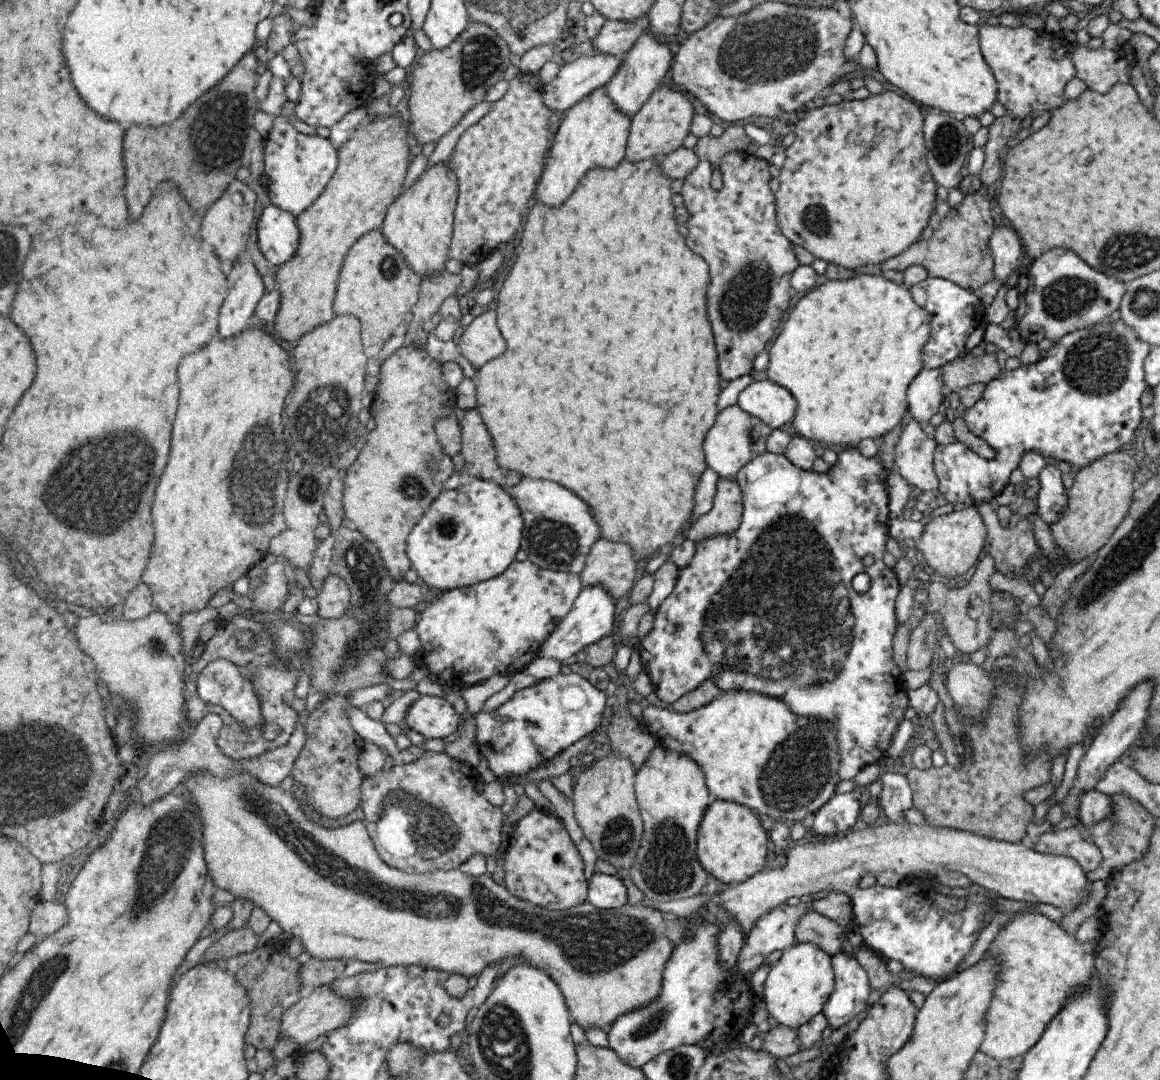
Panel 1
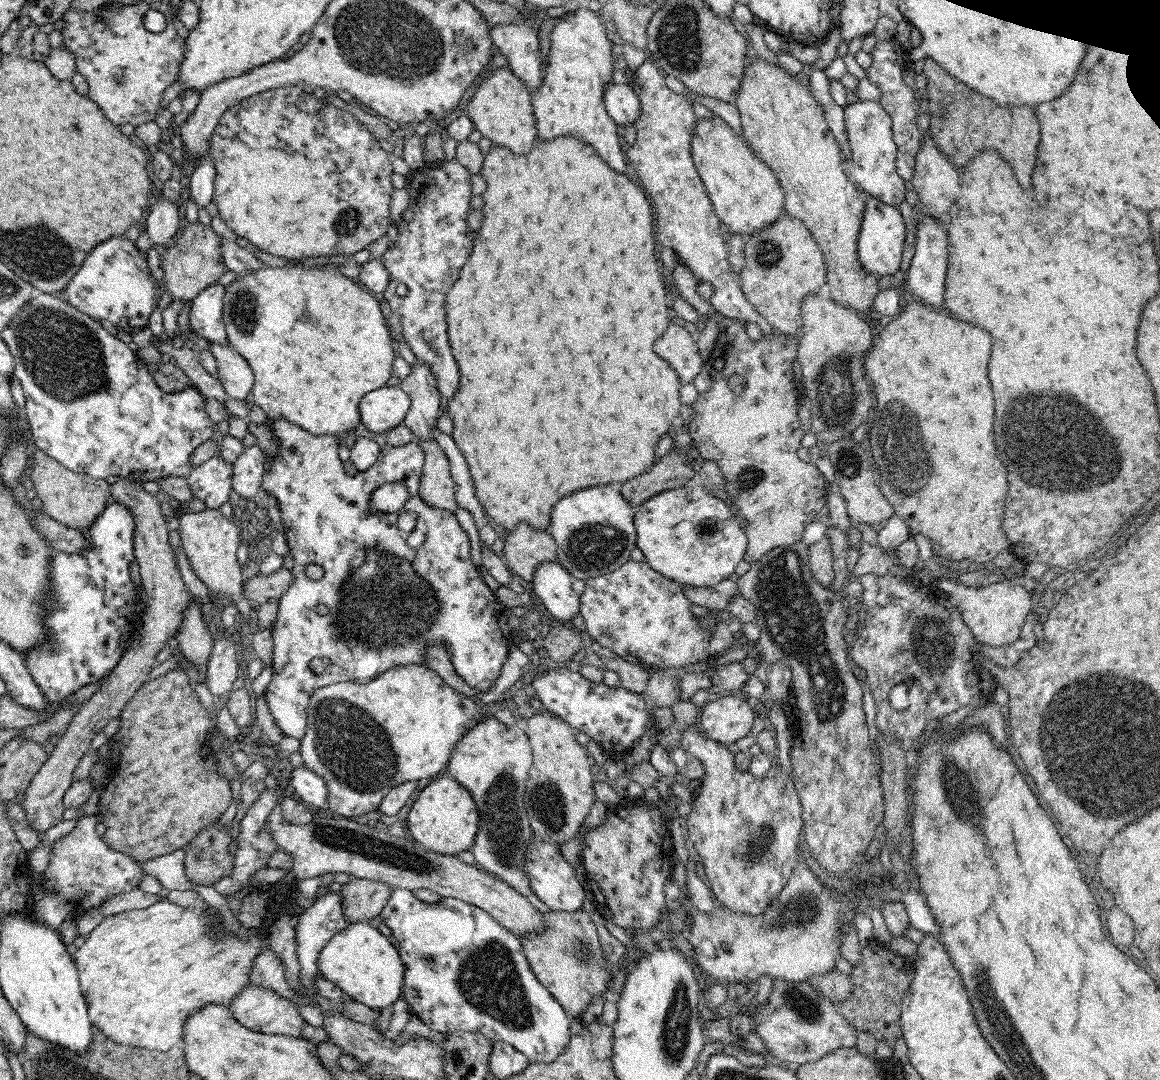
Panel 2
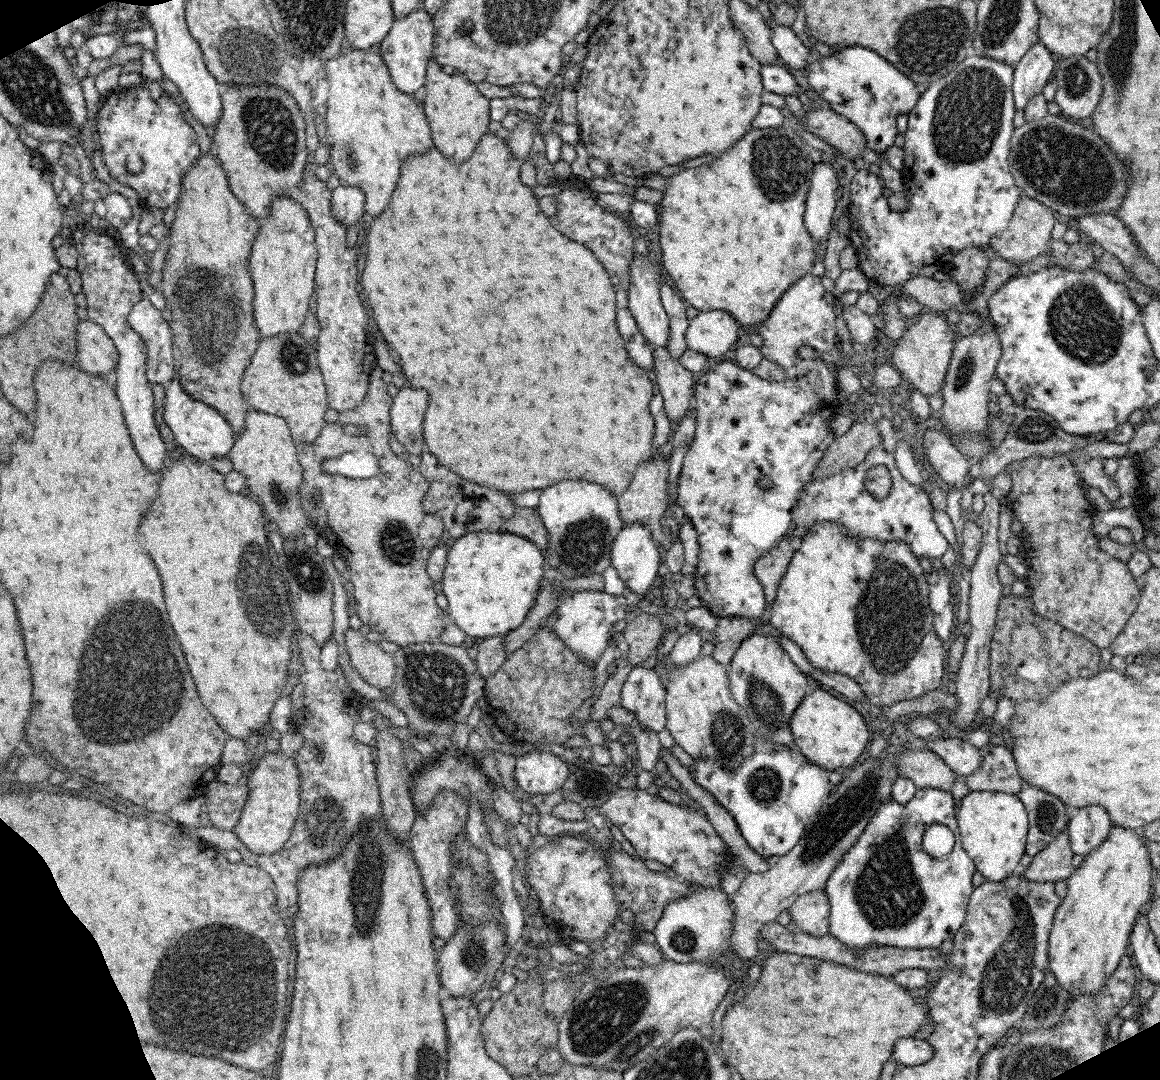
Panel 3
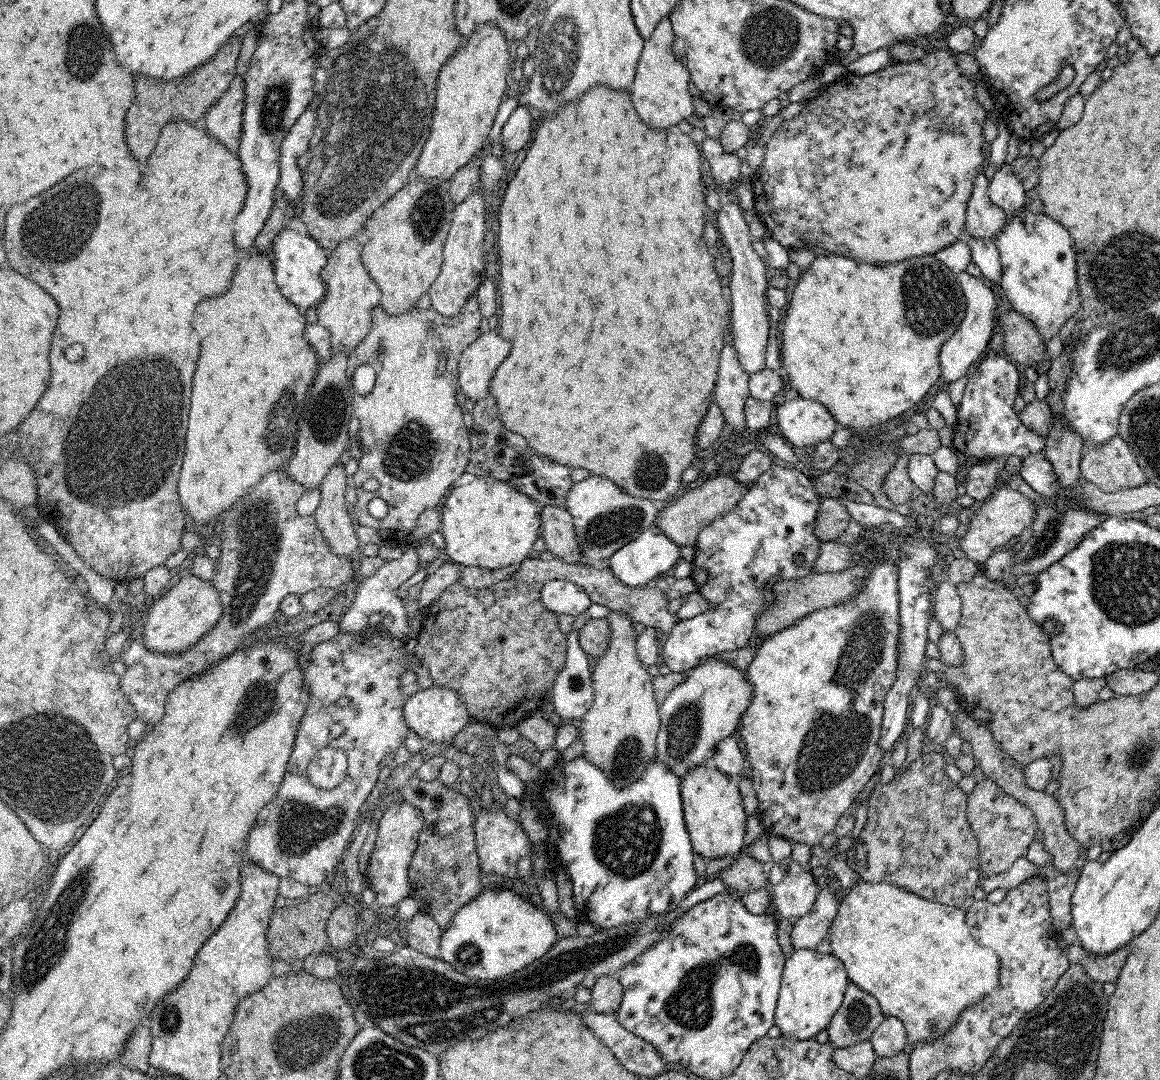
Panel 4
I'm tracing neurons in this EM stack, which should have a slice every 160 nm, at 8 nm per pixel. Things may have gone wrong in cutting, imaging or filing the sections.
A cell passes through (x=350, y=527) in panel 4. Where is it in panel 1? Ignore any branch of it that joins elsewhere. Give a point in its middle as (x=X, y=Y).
(x=335, y=596)

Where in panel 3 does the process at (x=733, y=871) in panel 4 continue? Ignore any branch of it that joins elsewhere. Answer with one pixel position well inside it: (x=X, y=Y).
(x=925, y=769)

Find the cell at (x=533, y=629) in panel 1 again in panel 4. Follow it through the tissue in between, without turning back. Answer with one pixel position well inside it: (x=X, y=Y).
(x=568, y=597)

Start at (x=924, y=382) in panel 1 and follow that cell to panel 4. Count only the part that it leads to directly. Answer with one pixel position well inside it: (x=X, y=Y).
(x=971, y=341)

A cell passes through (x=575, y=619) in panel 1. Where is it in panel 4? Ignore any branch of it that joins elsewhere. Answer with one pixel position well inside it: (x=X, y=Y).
(x=653, y=554)

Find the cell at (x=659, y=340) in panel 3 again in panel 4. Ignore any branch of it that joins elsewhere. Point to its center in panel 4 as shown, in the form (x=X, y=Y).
(x=746, y=287)

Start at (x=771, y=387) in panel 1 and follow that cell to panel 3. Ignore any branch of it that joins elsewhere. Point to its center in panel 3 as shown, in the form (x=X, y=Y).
(x=713, y=333)

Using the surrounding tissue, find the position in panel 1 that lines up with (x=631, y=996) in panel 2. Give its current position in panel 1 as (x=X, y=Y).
(x=543, y=980)

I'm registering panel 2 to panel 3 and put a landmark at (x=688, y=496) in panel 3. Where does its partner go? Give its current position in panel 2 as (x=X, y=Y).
(x=467, y=548)

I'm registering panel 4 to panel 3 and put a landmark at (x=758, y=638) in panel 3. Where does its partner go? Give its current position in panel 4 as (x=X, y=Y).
(x=702, y=702)

